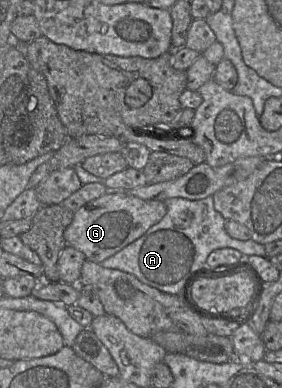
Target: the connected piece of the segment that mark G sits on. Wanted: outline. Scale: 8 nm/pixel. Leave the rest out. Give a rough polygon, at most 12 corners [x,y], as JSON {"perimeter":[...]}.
{"perimeter":[[107,192],[74,212],[66,246],[100,264],[161,221],[164,201]]}

